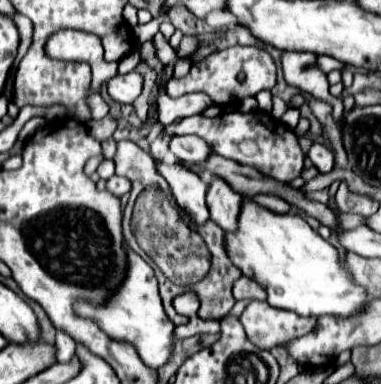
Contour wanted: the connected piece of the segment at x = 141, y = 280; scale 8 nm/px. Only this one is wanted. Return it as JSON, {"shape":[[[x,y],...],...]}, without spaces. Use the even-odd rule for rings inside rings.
{"shape":[[[127,244],[125,252],[129,254],[129,272],[125,274],[125,280],[121,282],[121,288],[113,294],[113,300],[109,306],[101,304],[89,304],[87,300],[77,300],[73,306],[77,316],[85,316],[99,324],[99,328],[113,340],[117,342],[127,342],[137,348],[137,354],[149,368],[159,368],[163,366],[173,352],[173,322],[167,318],[159,288],[157,288],[157,278],[153,274],[153,268],[139,256],[135,254]]]}

